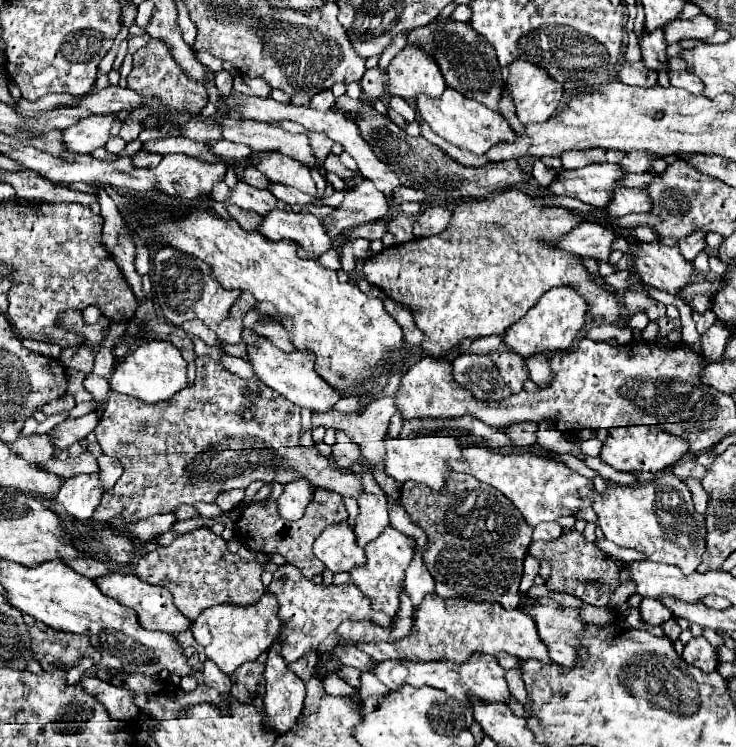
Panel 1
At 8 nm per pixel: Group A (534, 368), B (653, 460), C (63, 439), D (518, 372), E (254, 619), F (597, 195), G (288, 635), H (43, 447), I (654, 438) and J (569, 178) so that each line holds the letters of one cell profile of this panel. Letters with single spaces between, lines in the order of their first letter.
A
B I
C
D
E
F J
G
H

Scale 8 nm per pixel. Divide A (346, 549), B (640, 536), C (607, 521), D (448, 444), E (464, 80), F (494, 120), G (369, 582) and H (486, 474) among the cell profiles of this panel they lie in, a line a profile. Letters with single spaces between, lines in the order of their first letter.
A
B C
D
E
F
G
H

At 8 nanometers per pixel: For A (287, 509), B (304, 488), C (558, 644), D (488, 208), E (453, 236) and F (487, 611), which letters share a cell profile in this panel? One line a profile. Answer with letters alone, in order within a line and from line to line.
A B
C
D E
F

